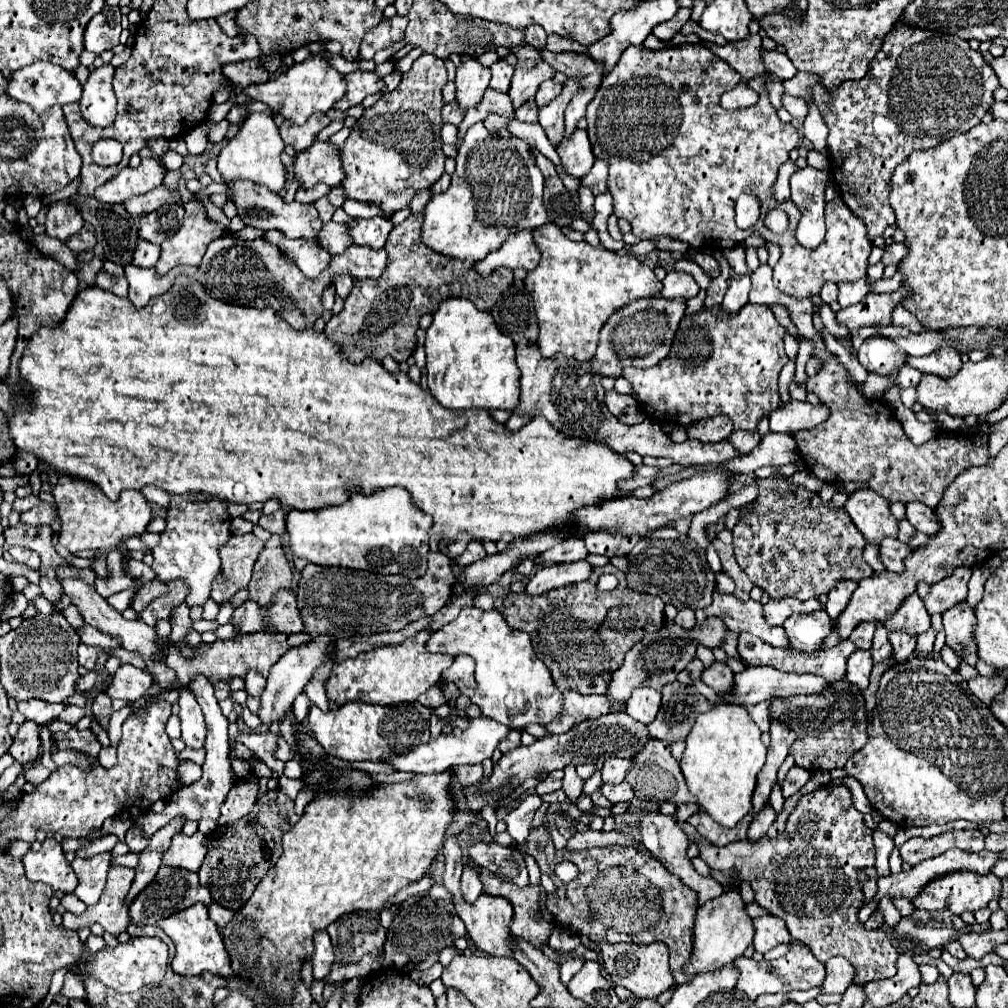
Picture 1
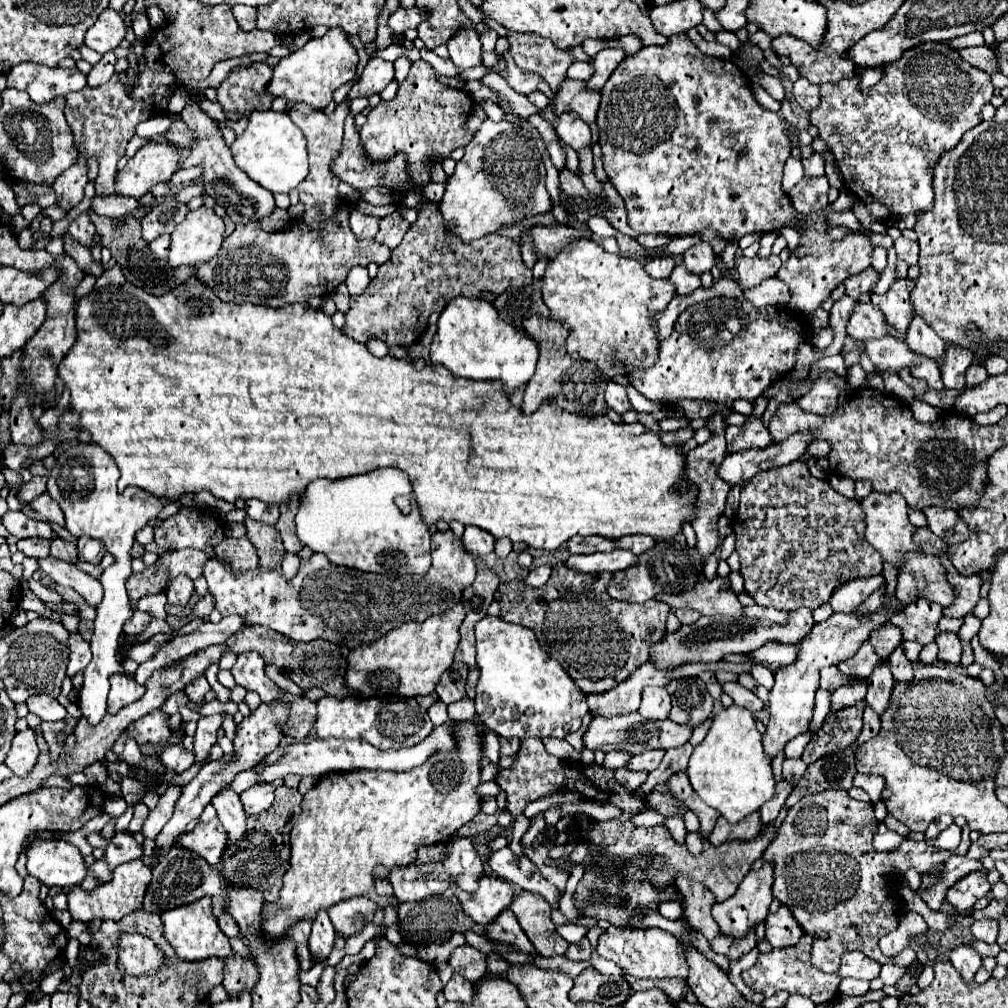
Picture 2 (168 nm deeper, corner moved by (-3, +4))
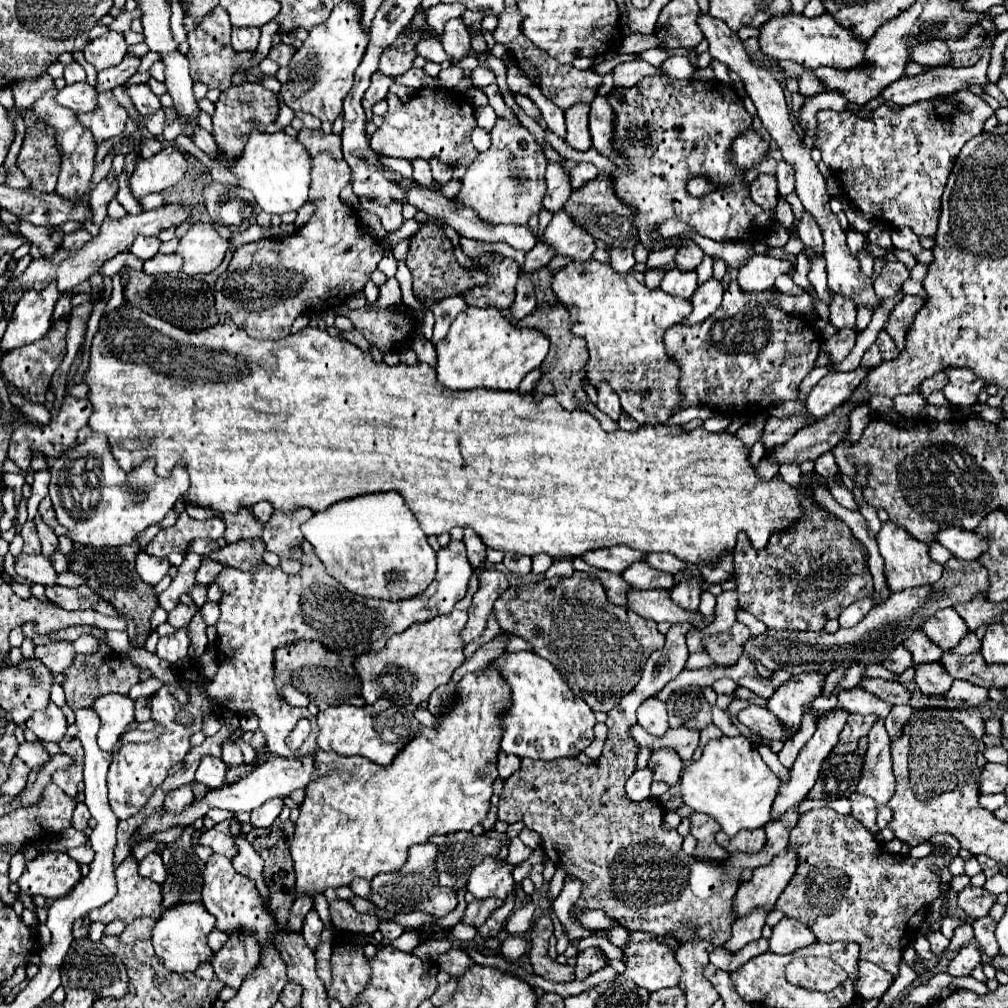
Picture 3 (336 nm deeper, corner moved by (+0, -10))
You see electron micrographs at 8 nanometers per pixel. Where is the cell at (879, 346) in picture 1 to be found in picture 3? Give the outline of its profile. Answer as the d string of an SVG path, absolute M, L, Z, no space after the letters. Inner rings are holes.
M871 345L871 347L865 351L863 359L861 359L861 367L869 367L869 369L873 369L873 367L877 367L881 361L883 361L883 359L881 359L879 347L877 347L877 345Z

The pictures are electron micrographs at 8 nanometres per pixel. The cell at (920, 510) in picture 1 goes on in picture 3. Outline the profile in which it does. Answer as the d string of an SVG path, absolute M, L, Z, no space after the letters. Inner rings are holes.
M949 527L947 531L939 533L939 543L947 547L953 557L973 561L979 559L987 551L987 541L979 537L975 531L967 531L963 527Z

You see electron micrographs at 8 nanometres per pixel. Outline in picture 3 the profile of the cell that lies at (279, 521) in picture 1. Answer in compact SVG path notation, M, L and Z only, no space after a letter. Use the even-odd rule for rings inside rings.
M307 508L295 509L290 513L275 510L263 529L263 541L269 551L279 557L289 557L291 547L300 545L304 540L300 526L309 520L314 513Z

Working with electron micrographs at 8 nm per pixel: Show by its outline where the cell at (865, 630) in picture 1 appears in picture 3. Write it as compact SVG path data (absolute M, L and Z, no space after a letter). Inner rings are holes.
M895 647L895 651L891 651L891 655L889 655L887 663L883 663L883 667L889 669L893 675L899 677L899 675L905 673L907 669L915 667L915 663L913 663L911 653L909 653L905 647Z

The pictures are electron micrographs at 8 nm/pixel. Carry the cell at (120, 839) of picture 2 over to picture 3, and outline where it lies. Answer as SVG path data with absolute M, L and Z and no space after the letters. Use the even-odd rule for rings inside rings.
M151 853L151 855L147 855L145 859L139 861L139 873L143 877L149 877L149 879L157 881L159 885L165 883L165 879L167 879L167 869L161 861L161 855L157 855L157 853Z

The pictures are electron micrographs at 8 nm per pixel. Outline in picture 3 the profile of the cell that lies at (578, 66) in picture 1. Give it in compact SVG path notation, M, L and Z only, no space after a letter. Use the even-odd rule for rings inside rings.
M635 59L635 61L629 61L629 63L617 65L615 71L613 71L615 87L635 87L647 75L663 75L663 69L653 67L651 63L647 63L643 59Z

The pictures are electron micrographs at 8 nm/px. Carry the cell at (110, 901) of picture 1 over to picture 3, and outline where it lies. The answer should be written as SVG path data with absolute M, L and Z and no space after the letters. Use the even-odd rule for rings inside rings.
M129 855L117 869L117 897L89 913L89 921L101 921L111 923L113 919L121 919L125 923L131 923L137 917L161 917L161 885L145 879L139 875L139 865L133 855Z

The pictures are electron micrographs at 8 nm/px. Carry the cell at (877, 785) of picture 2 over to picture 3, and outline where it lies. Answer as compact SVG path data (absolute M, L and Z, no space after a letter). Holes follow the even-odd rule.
M881 719L869 731L867 739L869 749L865 753L863 773L857 783L857 791L871 797L875 803L887 803L895 791L895 777L891 771L891 741Z

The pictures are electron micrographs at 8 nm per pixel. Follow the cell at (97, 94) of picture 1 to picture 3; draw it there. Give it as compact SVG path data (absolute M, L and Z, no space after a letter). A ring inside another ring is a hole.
M127 55L119 65L105 69L99 73L99 85L97 91L105 91L105 89L115 89L119 85L127 85L127 81L137 73L137 67L141 65L141 57L133 57Z

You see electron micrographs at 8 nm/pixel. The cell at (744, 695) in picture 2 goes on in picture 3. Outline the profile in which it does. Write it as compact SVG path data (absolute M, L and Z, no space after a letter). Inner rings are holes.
M749 705L747 709L743 709L737 719L747 725L751 731L755 731L757 735L771 739L771 741L787 741L791 739L797 729L787 729L783 727L783 723L767 709L767 707L759 707L759 705Z

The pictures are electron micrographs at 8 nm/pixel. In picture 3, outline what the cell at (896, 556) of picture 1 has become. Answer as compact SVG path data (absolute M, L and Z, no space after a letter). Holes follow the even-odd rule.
M951 609L939 611L939 615L935 615L935 619L929 619L923 625L923 631L943 651L951 651L953 647L957 647L959 641L969 633L963 619L959 619L959 615Z

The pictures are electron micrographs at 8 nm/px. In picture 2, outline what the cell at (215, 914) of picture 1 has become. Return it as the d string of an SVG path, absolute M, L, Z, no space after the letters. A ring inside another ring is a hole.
M224 913L224 915L218 919L218 925L220 925L220 929L222 929L224 935L228 935L228 937L238 937L240 927L234 923L234 917L232 917L230 913Z

